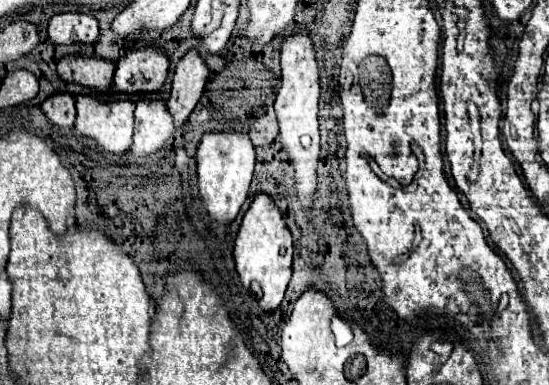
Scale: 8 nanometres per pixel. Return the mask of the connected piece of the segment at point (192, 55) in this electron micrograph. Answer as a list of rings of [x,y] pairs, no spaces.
[[[190,49],[176,65],[172,91],[168,99],[168,109],[174,117],[174,125],[182,127],[188,121],[188,115],[202,97],[204,85],[208,81],[210,69],[204,59],[198,55],[198,49]]]

